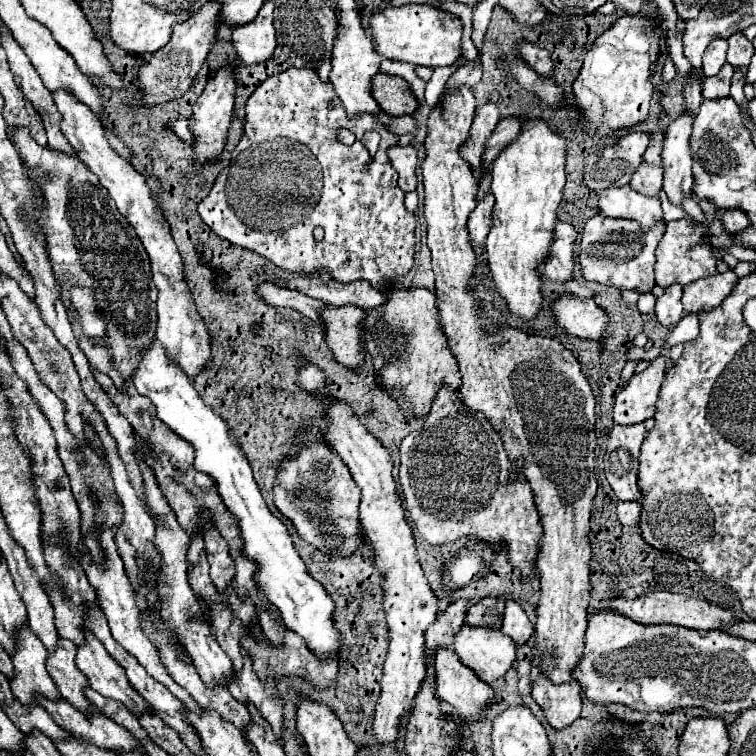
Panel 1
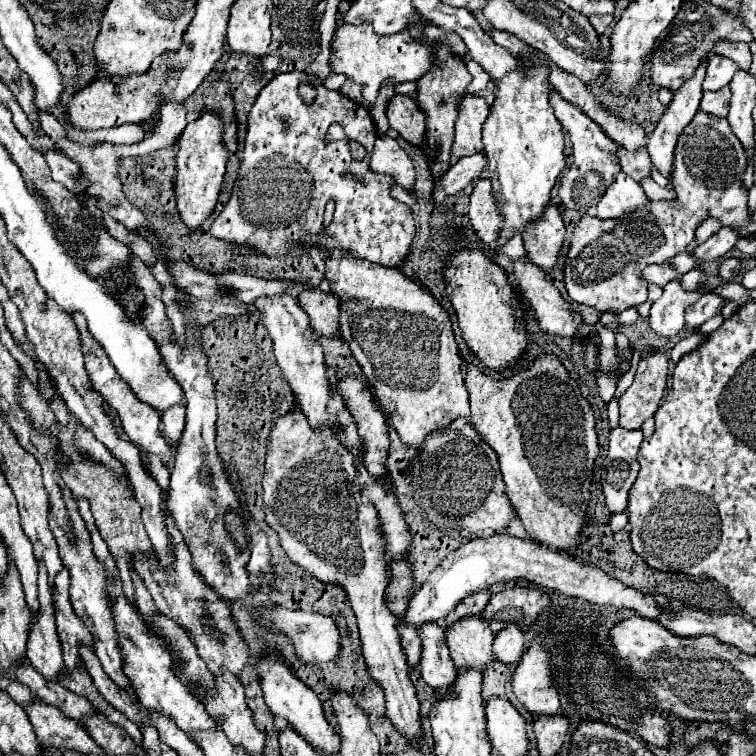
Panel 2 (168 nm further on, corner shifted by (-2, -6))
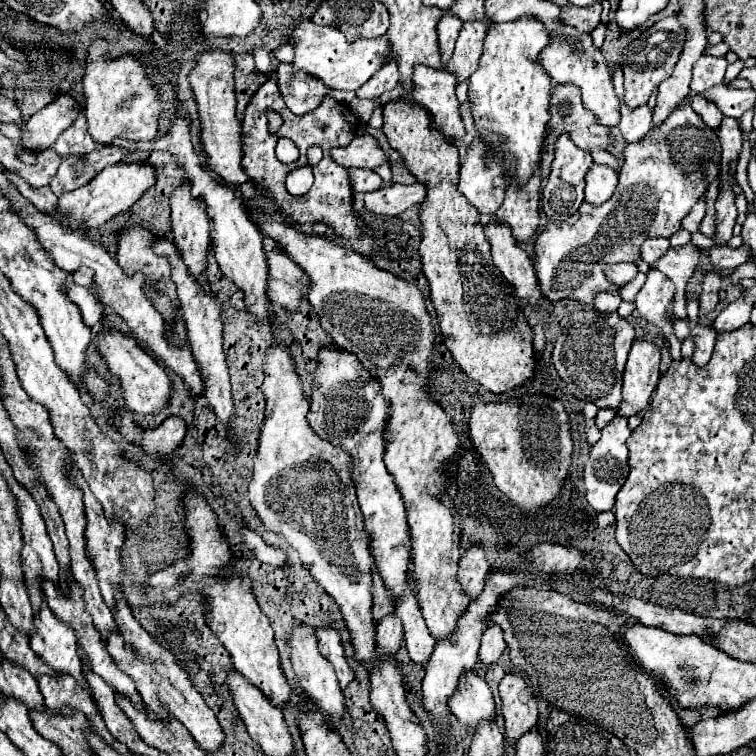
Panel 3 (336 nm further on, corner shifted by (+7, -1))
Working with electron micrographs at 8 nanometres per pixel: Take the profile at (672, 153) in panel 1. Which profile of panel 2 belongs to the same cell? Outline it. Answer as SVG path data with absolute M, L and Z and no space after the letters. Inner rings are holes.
M704 60L698 68L696 68L696 74L692 74L692 78L688 78L688 82L684 82L684 86L680 86L680 90L674 92L670 104L666 106L666 112L662 114L656 130L648 136L648 154L652 158L652 164L666 176L670 178L670 172L672 172L672 158L674 158L674 148L676 148L676 138L680 136L680 132L686 128L686 124L694 118L694 114L698 112L698 104L700 104L700 98L702 98L702 82L704 82L704 74L706 74L706 64L708 60Z

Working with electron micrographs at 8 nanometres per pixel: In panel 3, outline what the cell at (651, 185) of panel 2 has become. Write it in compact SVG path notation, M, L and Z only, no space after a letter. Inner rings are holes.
M591 151L591 155L593 155L593 159L595 159L595 163L603 163L603 165L609 165L611 169L615 169L617 173L621 171L621 161L613 155L613 153L609 153L609 151Z

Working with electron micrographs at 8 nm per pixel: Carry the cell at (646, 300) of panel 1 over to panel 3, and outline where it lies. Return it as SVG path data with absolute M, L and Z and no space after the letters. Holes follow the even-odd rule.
M639 273L631 283L627 283L627 285L623 285L621 287L621 299L625 299L625 301L629 301L629 303L633 303L635 301L635 295L639 293L639 289L641 289L641 285L643 285L643 281L645 281L645 275L643 273Z

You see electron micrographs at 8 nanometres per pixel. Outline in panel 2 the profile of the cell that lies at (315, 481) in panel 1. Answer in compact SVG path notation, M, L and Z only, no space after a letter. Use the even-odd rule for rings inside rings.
M294 406L290 414L276 418L268 436L262 478L264 520L278 534L286 556L304 568L306 574L312 574L324 584L344 588L356 614L368 674L382 688L386 698L384 716L402 736L418 744L422 738L420 704L408 674L406 654L400 646L396 616L386 606L390 576L378 510L362 502L360 486L356 486L354 480L354 454L336 442L330 430L324 430L324 426L312 428L298 406Z

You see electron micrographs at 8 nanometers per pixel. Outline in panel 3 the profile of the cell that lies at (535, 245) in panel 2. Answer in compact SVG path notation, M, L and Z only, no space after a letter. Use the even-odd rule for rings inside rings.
M537 173L535 177L531 177L531 181L527 183L527 189L523 189L523 193L519 193L519 189L509 187L505 191L503 205L495 213L499 219L503 219L511 227L513 237L519 243L525 243L527 239L531 239L537 233L539 185L541 185L541 177Z

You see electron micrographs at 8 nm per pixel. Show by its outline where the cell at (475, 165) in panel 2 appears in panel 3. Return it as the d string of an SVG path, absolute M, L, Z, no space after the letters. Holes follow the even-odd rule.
M421 181L413 185L387 185L365 195L365 209L381 215L399 215L405 209L419 205L427 197L427 185Z

